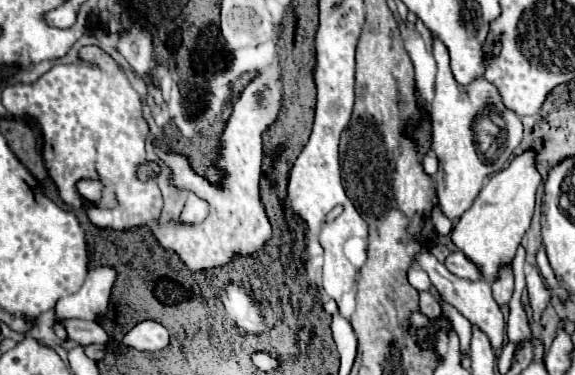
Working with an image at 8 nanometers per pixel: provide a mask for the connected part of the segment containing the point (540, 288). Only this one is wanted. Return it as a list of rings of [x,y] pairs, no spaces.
[[[531,269],[531,271],[527,273],[527,289],[529,289],[529,301],[531,301],[531,307],[533,307],[533,313],[539,317],[541,311],[549,305],[551,293],[549,293],[547,287],[543,285],[537,269]]]

